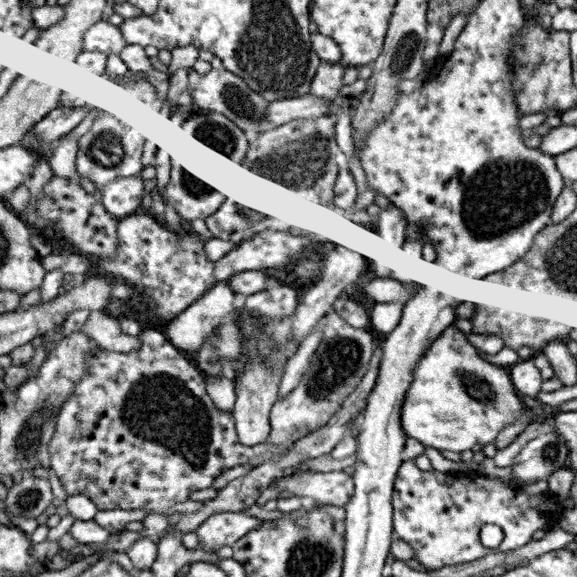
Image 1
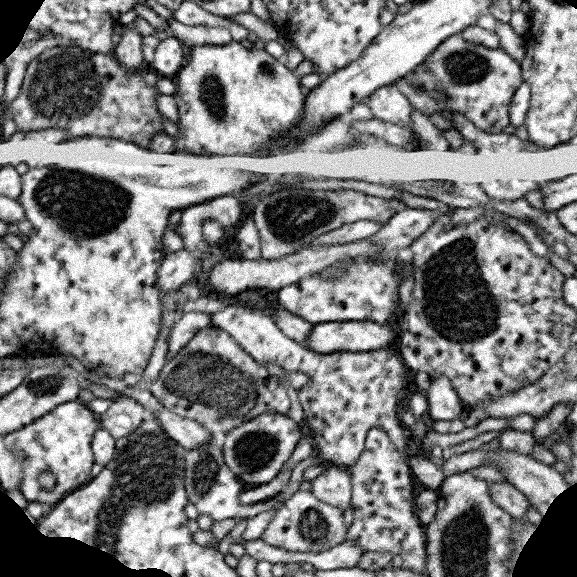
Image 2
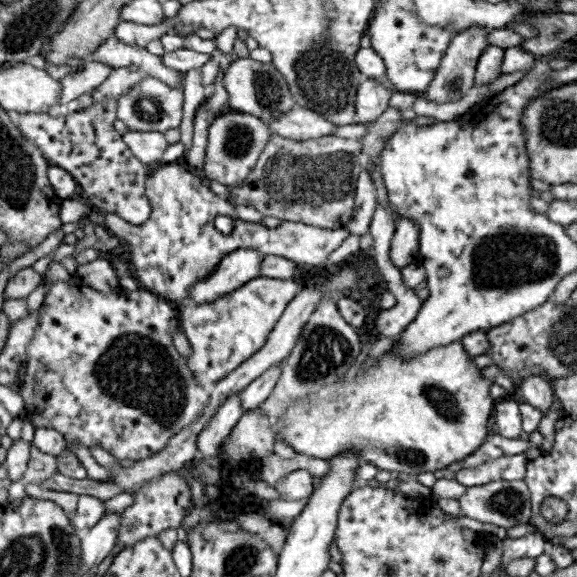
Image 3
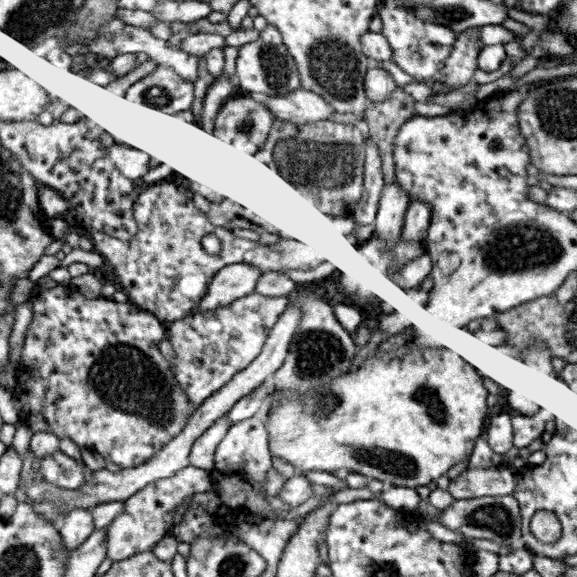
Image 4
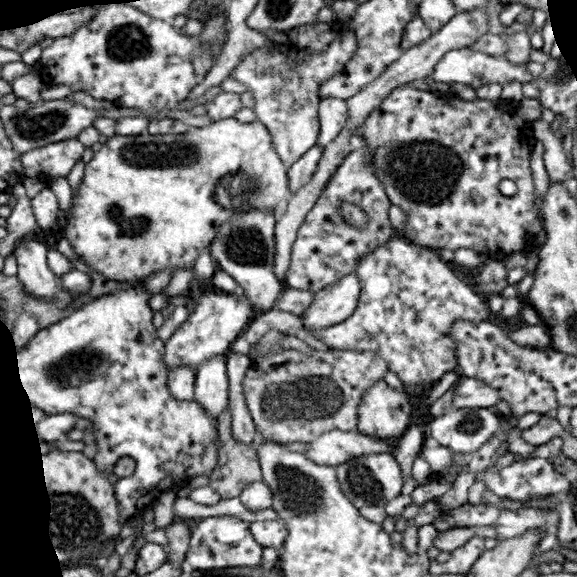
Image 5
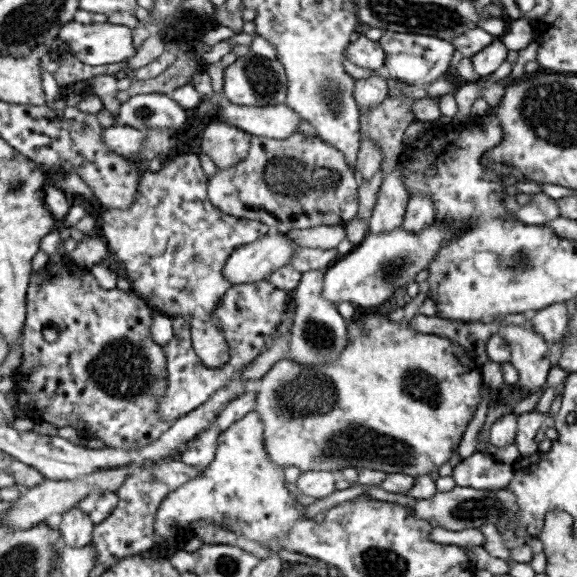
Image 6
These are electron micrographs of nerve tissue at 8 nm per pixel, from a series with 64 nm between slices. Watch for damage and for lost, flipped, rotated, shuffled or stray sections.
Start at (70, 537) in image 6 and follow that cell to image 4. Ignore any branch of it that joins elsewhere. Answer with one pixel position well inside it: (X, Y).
(76, 527)

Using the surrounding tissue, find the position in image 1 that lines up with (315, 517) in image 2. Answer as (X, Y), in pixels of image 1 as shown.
(110, 160)

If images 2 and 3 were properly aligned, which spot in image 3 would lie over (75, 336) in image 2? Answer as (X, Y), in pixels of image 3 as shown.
(451, 144)

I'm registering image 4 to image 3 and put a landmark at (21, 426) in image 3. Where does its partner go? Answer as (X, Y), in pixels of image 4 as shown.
(18, 432)

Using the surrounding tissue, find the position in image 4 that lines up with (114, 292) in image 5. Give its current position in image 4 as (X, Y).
(464, 318)

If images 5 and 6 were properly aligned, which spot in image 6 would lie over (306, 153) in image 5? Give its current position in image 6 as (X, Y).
(239, 416)

